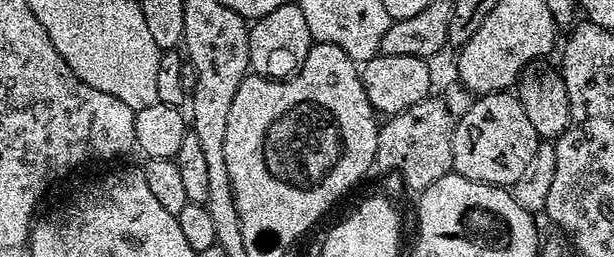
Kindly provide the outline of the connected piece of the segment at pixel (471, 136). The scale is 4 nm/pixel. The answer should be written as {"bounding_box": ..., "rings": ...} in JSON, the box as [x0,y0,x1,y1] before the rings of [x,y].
{"bounding_box":[452,91,541,184],"rings":[[[510,91],[491,92],[472,100],[475,101],[464,110],[463,117],[460,115],[455,121],[452,169],[473,182],[515,184],[541,143],[537,130],[533,130],[533,122],[529,122],[529,114],[525,114],[525,106]]]}

